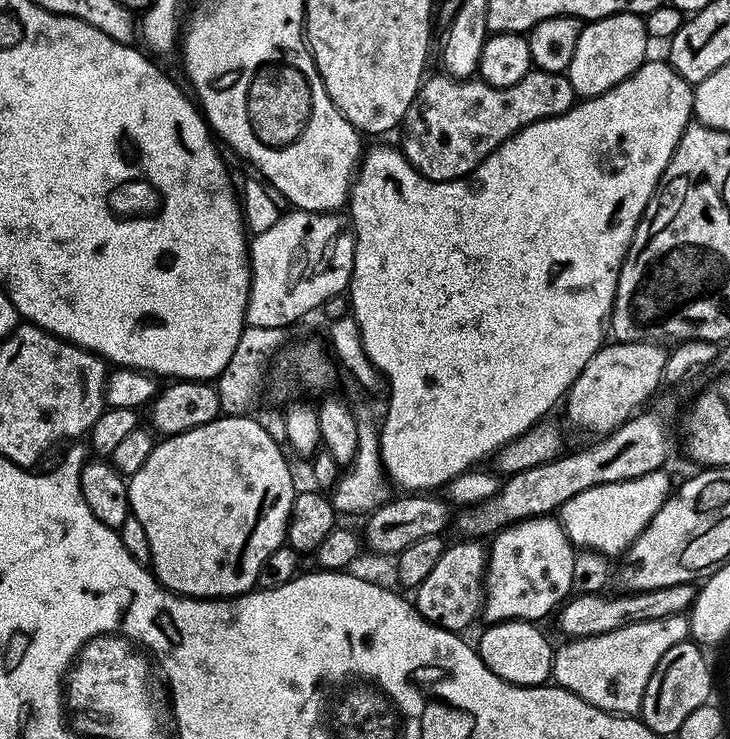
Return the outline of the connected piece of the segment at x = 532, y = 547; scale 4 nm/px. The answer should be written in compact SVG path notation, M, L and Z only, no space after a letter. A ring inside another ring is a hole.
M559 519L523 520L505 528L491 543L488 571L484 577L482 613L489 625L512 621L541 622L573 595L574 564L578 552Z

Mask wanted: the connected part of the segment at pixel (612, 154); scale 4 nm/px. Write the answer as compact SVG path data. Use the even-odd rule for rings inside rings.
M645 62L645 64L644 64L644 65L642 65L642 67L641 67L641 68L640 68L640 69L639 69L639 70L638 70L638 71L636 71L636 72L635 72L635 73L634 73L634 74L633 74L633 75L632 75L632 76L631 76L631 77L630 77L630 78L626 78L626 82L622 82L622 83L621 83L621 84L619 84L619 85L618 85L618 86L614 86L614 90L610 90L610 91L609 91L609 92L607 92L607 93L606 93L606 94L602 94L602 95L601 95L601 96L595 96L595 98L593 98L593 100L584 100L584 101L583 101L583 102L580 102L580 103L577 103L577 105L576 105L576 107L574 107L574 108L572 108L572 109L571 109L571 110L569 110L569 112L567 112L567 113L566 113L566 114L562 114L562 115L561 115L561 116L559 116L559 117L558 117L558 118L550 118L550 119L549 119L549 120L543 120L543 121L542 121L542 122L538 122L538 123L537 123L537 124L535 124L535 125L534 125L534 126L530 126L530 127L529 127L529 128L527 128L527 129L526 129L526 130L522 130L522 131L521 131L521 132L519 132L519 134L518 134L518 135L516 135L516 136L515 136L515 137L514 137L514 138L510 138L510 139L509 139L509 140L508 140L508 141L506 141L506 143L504 143L504 144L503 144L503 146L501 146L501 148L499 148L499 150L497 150L497 151L496 151L496 153L494 153L494 155L493 155L493 156L491 156L491 157L490 157L490 158L486 158L486 162L485 162L485 163L484 163L484 164L483 164L483 165L482 165L482 166L478 166L478 170L474 170L474 171L473 171L473 172L471 172L471 174L470 174L470 175L468 175L468 176L465 176L465 177L464 177L464 179L463 179L463 180L455 180L455 181L454 181L454 182L453 182L453 184L436 184L436 183L435 183L435 182L433 182L433 181L432 181L432 180L427 180L427 179L426 179L426 178L425 178L425 176L423 176L423 175L422 175L422 174L418 174L418 170L414 170L414 166L413 166L413 165L412 165L412 163L411 163L411 162L409 162L409 160L408 160L408 159L407 159L407 158L405 158L405 157L404 157L404 153L403 153L403 151L400 151L400 150L397 150L397 149L396 149L396 152L395 152L395 150L394 150L394 149L392 149L392 148L376 148L376 149L374 149L374 150L373 150L373 152L372 152L372 153L370 153L370 154L369 154L369 156L368 156L368 153L367 153L367 155L365 155L365 156L364 156L364 157L363 157L363 160L362 160L362 163L361 163L361 165L360 165L360 167L359 167L359 169L358 169L358 171L357 171L357 173L356 173L356 182L355 182L355 184L353 184L353 185L352 185L352 199L351 199L351 201L350 201L350 213L351 213L351 212L352 212L352 222L351 222L351 218L350 218L350 224L351 224L351 227L352 227L352 228L353 228L353 229L354 229L354 235L355 235L355 240L356 240L356 261L355 261L355 262L354 262L354 272L353 272L353 280L352 280L352 284L351 284L351 287L350 287L350 297L351 297L351 296L352 296L352 310L350 310L350 312L351 312L351 315L352 315L352 316L353 316L353 317L355 317L355 320L356 320L356 322L357 322L357 324L358 324L358 326L359 326L359 327L360 327L360 342L361 342L361 345L362 345L362 352L363 352L363 355L364 355L364 356L365 356L365 357L366 357L366 360L367 360L367 363L368 363L368 360L369 360L369 362L370 362L370 363L372 363L372 364L373 364L373 366L374 366L374 367L376 367L376 368L377 368L377 370L378 370L378 371L380 371L380 372L377 372L377 373L379 373L379 375L380 375L380 376L381 376L381 377L383 377L383 379L385 379L385 380L387 380L387 382L388 382L388 384L389 384L389 386L390 386L390 390L391 390L391 391L392 391L392 393L391 393L391 394L390 394L390 396L389 396L389 398L388 398L388 400L387 400L387 401L386 401L386 407L388 407L388 417L386 417L386 418L385 418L385 420L384 420L384 418L383 418L383 420L382 420L382 427L381 427L381 429L380 429L380 442L381 442L381 458L382 458L382 460L383 460L383 464L384 464L384 471L386 471L386 472L387 472L387 475L388 475L388 476L389 476L389 477L390 477L390 480L391 480L391 483L392 483L392 484L393 484L393 485L395 485L395 487L396 487L396 484L397 484L397 486L398 486L398 487L400 487L400 488L405 488L405 489L404 489L404 490L403 490L403 491L404 491L404 492L405 492L405 493L408 493L408 494L432 494L432 493L435 493L435 492L436 492L436 491L437 491L437 490L439 490L439 489L441 489L441 488L442 488L442 487L443 487L443 486L444 486L444 485L445 485L445 484L448 484L448 483L450 483L450 482L451 482L451 481L452 481L452 480L454 480L454 479L456 479L456 478L458 478L458 477L459 477L459 476L462 476L462 475L466 475L466 474L467 474L467 473L468 473L468 472L471 472L471 471L473 471L473 469L475 469L475 468L476 468L476 467L477 467L477 466L480 466L480 465L483 465L483 464L480 464L480 463L482 463L482 462L483 462L483 460L488 460L488 459L490 459L490 458L491 458L491 456L492 456L492 459L493 459L493 457L495 457L495 456L496 456L496 455L497 455L497 454L498 454L498 453L499 453L499 452L500 452L500 451L502 451L502 450L503 450L503 448L504 448L504 447L505 447L505 446L507 446L507 444L509 444L509 443L510 443L510 442L514 442L514 441L515 441L515 440L517 440L517 439L518 439L518 438L522 438L522 437L523 437L523 436L525 436L525 435L526 435L526 433L527 433L527 432L529 432L529 430L530 430L530 429L531 429L531 428L534 428L534 427L536 427L536 425L537 425L537 424L539 424L539 423L541 423L541 421L543 421L543 420L544 420L544 419L545 419L545 417L547 417L547 416L544 416L544 415L546 415L546 414L547 414L547 412L548 412L548 411L550 411L550 410L551 410L551 408L552 408L552 407L554 407L554 406L555 406L555 404L556 404L556 403L558 403L558 402L559 402L559 400L560 400L560 403L561 403L561 401L563 401L563 400L564 400L564 399L565 399L565 397L567 397L567 395L568 395L568 393L569 393L569 392L570 392L570 390L571 390L571 388L572 388L572 387L573 387L573 386L574 386L574 384L575 384L575 382L576 382L576 379L578 379L578 377L579 377L579 376L580 376L580 375L581 375L581 374L582 374L582 372L583 372L583 371L584 371L584 370L586 370L586 368L587 368L587 366L588 366L588 363L589 363L589 362L590 362L590 361L591 361L591 360L592 360L592 359L593 359L593 358L594 358L594 357L595 357L595 356L596 356L596 355L597 355L597 354L599 354L599 352L600 352L600 350L601 350L601 349L602 349L602 348L604 348L604 347L605 347L605 344L606 344L606 340L604 340L604 335L605 335L605 336L606 336L606 337L607 337L607 336L608 336L608 335L609 335L609 332L610 332L610 321L611 321L611 319L612 319L612 311L613 311L613 310L614 310L614 302L615 302L615 301L616 301L616 291L617 291L617 290L618 290L618 278L619 278L619 277L620 277L620 271L621 271L621 270L622 270L622 266L623 266L623 265L624 265L624 260L625 260L625 258L627 258L627 256L628 256L628 251L629 251L629 250L630 250L630 246L631 246L631 245L632 245L632 243L633 243L633 242L634 242L634 234L635 234L635 233L636 233L636 231L637 231L637 230L638 230L638 226L639 226L639 225L640 225L640 223L641 223L641 222L642 222L642 218L643 218L643 217L644 217L644 215L645 215L645 214L646 214L646 210L647 210L647 209L648 209L648 207L649 207L649 206L650 206L650 202L651 202L651 201L652 201L652 199L653 199L653 198L654 198L654 194L655 194L655 193L656 193L656 191L657 191L657 190L658 190L658 186L659 186L659 185L660 185L660 183L661 183L661 182L662 182L662 178L663 178L663 177L664 177L664 175L665 175L665 174L666 174L666 170L667 170L667 169L668 169L668 167L669 167L669 166L670 166L670 162L671 162L671 161L672 161L672 159L673 159L673 158L674 158L674 154L675 154L675 153L676 153L676 151L677 151L677 150L678 150L678 146L679 146L679 145L680 145L680 143L681 143L681 142L682 142L682 138L683 138L683 137L684 137L684 132L685 132L685 130L687 130L687 128L688 128L688 126L689 126L689 124L691 124L691 123L693 123L693 120L694 120L694 113L693 113L693 111L692 111L692 97L693 97L693 95L694 95L694 88L693 88L693 85L691 85L691 84L687 84L687 82L686 82L686 81L685 81L685 80L684 80L684 79L683 79L683 78L681 78L681 77L680 77L680 75L678 75L678 74L677 74L677 72L676 72L676 71L675 71L675 70L673 70L673 69L672 69L672 65L671 65L671 64L669 64L669 63L667 63L667 62L661 62L661 64L652 64L652 63L653 63L653 62Z

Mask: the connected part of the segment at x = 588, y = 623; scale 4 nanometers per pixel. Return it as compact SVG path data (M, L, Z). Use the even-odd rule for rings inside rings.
M680 584L675 588L663 588L657 592L643 594L622 594L618 600L611 600L608 594L576 596L563 605L560 628L572 640L591 640L605 636L628 624L641 624L644 620L665 620L677 615L678 609L691 609L696 603L698 592L692 584ZM676 604L680 608L676 608Z

